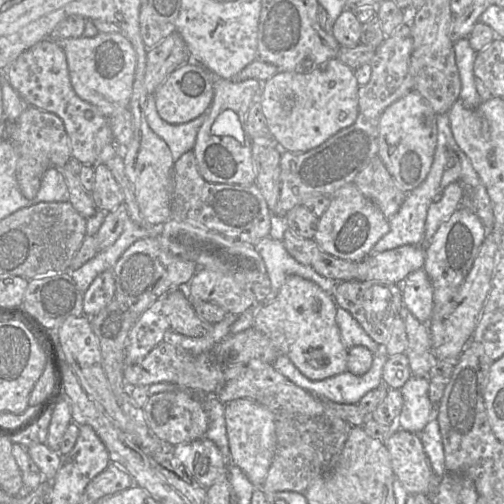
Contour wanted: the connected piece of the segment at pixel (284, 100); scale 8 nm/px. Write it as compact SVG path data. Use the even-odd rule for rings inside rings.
M331 58L312 72L278 71L262 82L259 94L270 136L282 151L306 152L316 148L357 119L358 82L354 70Z

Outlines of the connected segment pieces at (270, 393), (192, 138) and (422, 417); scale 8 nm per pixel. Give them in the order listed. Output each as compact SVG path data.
M250 361L241 373L228 380L217 392L223 404L248 398L267 407L274 415L276 450L261 489L268 502L275 501L275 492L304 493L308 486L329 470L341 452L352 426L305 389L295 385L271 364Z
M148 94L145 106L146 121L151 130L169 147L174 162L185 152L193 151L199 128L206 119L206 113L182 124L169 124L159 116L154 94Z
M412 375L399 389L403 397L402 411L390 424L390 435L399 429L420 434L430 420L437 419L437 407L429 399L429 382L427 377Z

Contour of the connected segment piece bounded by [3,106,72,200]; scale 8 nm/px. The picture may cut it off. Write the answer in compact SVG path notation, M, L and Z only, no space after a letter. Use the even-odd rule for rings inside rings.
M25 106L15 120L6 120L3 139L9 140L17 154L16 179L23 196L36 197L44 172L50 167L65 166L72 158L70 141L62 120L51 112Z

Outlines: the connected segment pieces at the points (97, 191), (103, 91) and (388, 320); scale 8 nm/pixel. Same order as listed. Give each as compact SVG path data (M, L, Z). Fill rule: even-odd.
M94 164L95 186L91 192L97 209L112 211L123 203L119 184L105 164Z
M100 33L94 37L53 37L64 51L70 82L82 100L96 106L107 118L114 112L129 108L136 68L136 54L130 41L122 33Z
M356 279L336 282L332 297L338 307L348 311L364 331L381 347L391 333L394 320L401 317L403 299L401 285L380 281L359 281Z

